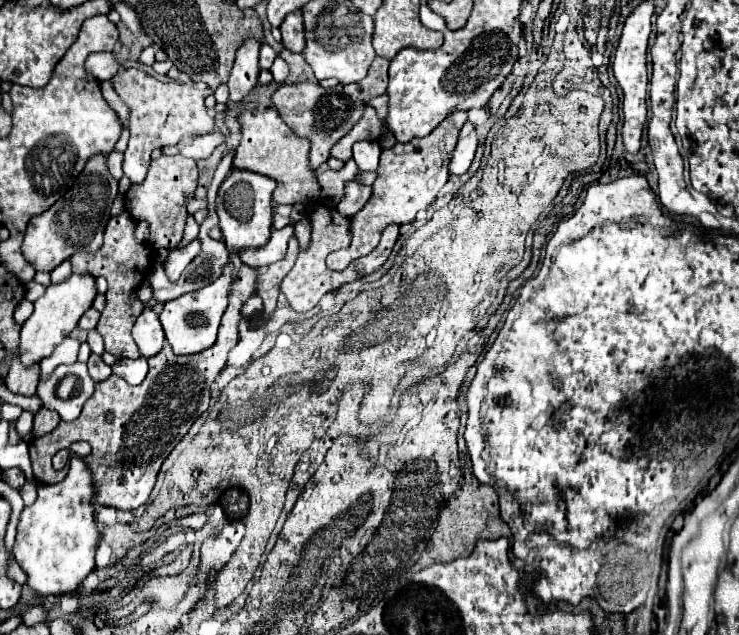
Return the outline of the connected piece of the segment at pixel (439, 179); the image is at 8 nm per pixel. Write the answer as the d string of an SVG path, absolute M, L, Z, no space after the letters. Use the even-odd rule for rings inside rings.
M452 112L428 136L414 138L412 142L396 142L392 148L382 150L378 178L372 184L374 186L372 198L352 218L352 236L354 236L352 244L346 250L332 252L328 256L328 268L344 270L352 260L370 254L378 246L380 234L390 222L394 222L394 224L412 222L420 210L426 210L436 200L440 188L450 178L450 172L448 172L450 156L454 154L454 144L458 142L458 132L462 130L462 124L466 120L468 120L466 112Z

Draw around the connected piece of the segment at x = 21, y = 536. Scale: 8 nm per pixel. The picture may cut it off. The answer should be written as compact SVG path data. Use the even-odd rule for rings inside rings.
M72 458L68 476L62 482L52 484L52 486L38 484L36 502L32 506L24 508L24 512L20 516L20 524L18 524L16 542L14 542L14 556L16 556L16 562L20 564L20 568L28 576L28 586L32 590L36 590L38 594L52 596L52 594L74 592L84 582L84 578L94 570L94 550L96 550L100 532L94 522L96 508L90 502L92 494L94 494L94 488L92 488L88 466L80 458Z

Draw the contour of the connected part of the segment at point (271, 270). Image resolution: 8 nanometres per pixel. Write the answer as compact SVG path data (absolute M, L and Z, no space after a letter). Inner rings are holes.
M292 236L290 242L288 242L288 254L286 254L282 260L270 264L266 270L262 270L262 272L258 274L256 294L258 294L258 296L262 298L262 302L264 302L264 310L262 310L260 322L268 320L268 318L274 314L274 310L276 310L276 298L278 298L278 286L280 286L282 278L292 270L298 250L300 250L300 248L298 248L298 240L296 240L296 236Z

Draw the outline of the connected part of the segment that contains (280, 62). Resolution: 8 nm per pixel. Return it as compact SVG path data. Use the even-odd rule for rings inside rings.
M278 56L278 58L274 60L274 64L272 64L270 72L272 72L274 80L276 80L278 84L282 84L282 82L288 78L288 74L290 74L290 68L288 68L288 64L284 62L284 58L280 58L280 56Z

